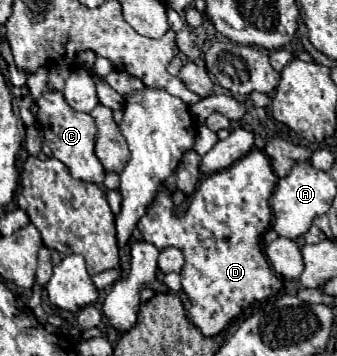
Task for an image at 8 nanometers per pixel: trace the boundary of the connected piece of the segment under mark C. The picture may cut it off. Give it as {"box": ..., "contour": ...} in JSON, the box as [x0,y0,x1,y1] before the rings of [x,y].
{"box":[38,88,104,184],"contour":[[[46,88],[42,96],[38,98],[38,124],[44,134],[44,142],[50,146],[52,156],[58,158],[78,180],[84,182],[94,182],[102,184],[104,180],[104,168],[96,154],[92,154],[92,144],[94,144],[94,134],[96,134],[96,124],[90,114],[76,112],[68,108],[68,102],[64,100],[62,92]]]}

